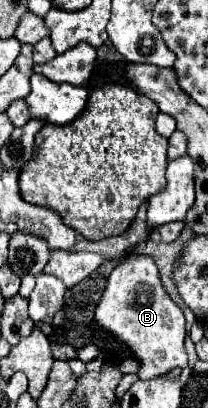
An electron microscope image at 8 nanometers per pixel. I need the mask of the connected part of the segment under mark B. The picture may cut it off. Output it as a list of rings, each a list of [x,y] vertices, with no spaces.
[[[124,257],[108,277],[108,287],[96,307],[98,325],[124,343],[138,361],[138,377],[152,379],[170,369],[180,367],[184,379],[190,377],[190,367],[184,351],[184,315],[178,305],[164,293],[158,267],[148,257]]]

